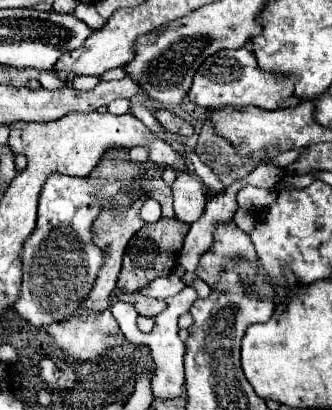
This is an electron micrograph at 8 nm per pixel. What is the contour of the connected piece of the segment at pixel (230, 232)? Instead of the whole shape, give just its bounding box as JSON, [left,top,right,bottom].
[196,222,254,288]

